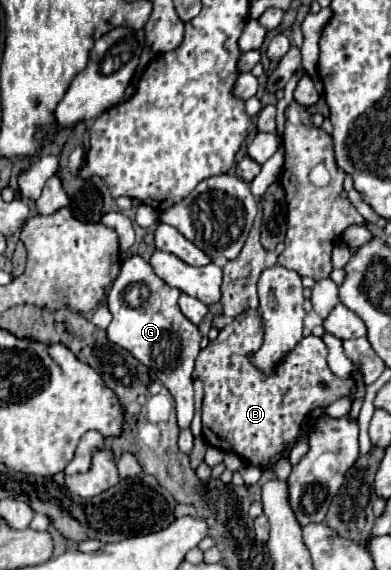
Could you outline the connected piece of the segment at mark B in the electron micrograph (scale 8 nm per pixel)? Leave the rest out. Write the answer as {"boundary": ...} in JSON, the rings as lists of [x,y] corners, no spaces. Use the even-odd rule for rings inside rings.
{"boundary":[[[240,313],[230,325],[220,329],[216,341],[208,343],[206,349],[200,351],[196,359],[196,369],[194,369],[194,379],[202,377],[204,381],[204,397],[202,401],[202,433],[204,439],[210,445],[216,445],[222,451],[230,451],[240,455],[244,461],[258,465],[262,469],[270,469],[272,463],[280,457],[286,455],[286,445],[288,441],[294,441],[302,419],[310,413],[314,407],[328,407],[342,395],[352,395],[354,393],[354,379],[338,379],[326,363],[328,349],[320,337],[304,337],[298,347],[284,359],[284,363],[278,367],[274,377],[266,377],[262,371],[258,371],[250,361],[248,353],[254,353],[262,347],[262,317],[256,313]],[[320,383],[326,383],[322,389]]]}

